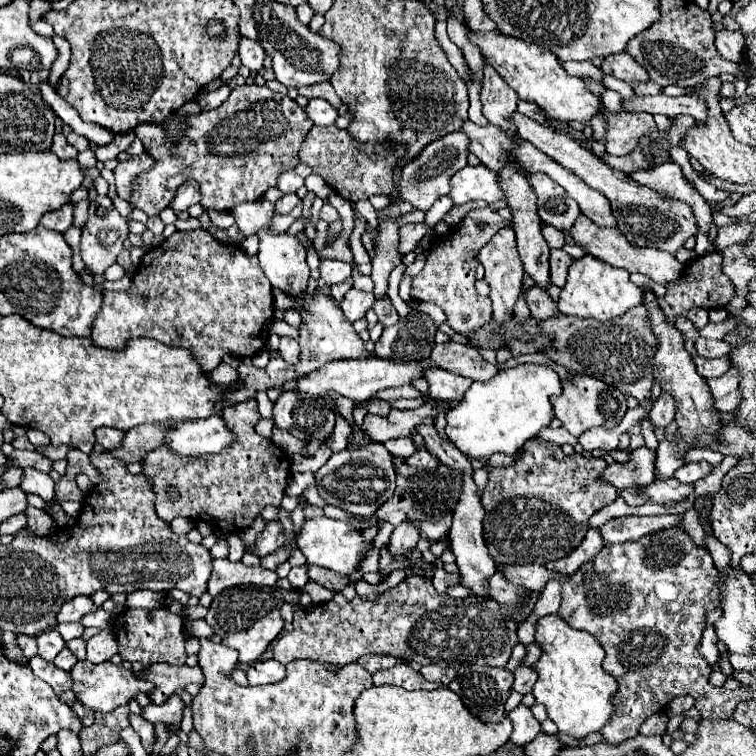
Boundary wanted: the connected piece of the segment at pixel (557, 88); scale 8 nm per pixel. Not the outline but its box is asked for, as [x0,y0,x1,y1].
[468,31,604,123]

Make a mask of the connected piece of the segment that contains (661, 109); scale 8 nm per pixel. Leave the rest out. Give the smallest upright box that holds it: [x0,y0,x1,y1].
[622,93,706,121]

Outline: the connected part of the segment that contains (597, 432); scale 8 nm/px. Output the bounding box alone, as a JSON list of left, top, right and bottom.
[578,405,650,451]

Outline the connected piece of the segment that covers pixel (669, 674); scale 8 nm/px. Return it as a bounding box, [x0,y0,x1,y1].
[558,513,752,745]

